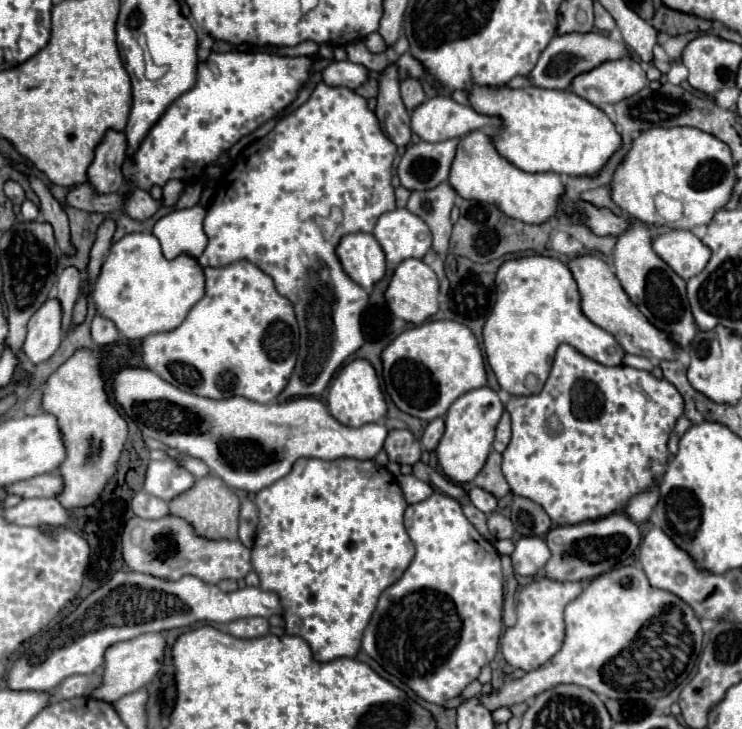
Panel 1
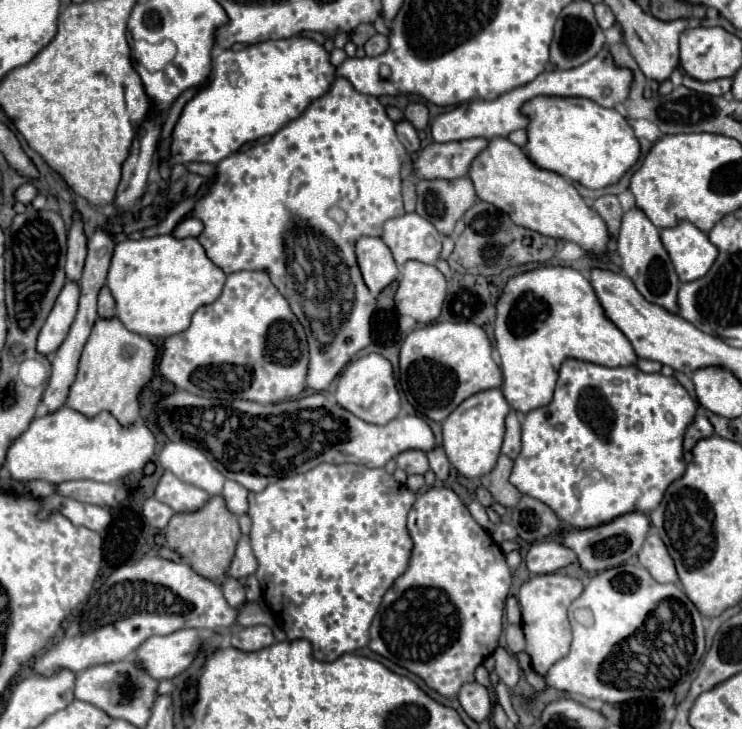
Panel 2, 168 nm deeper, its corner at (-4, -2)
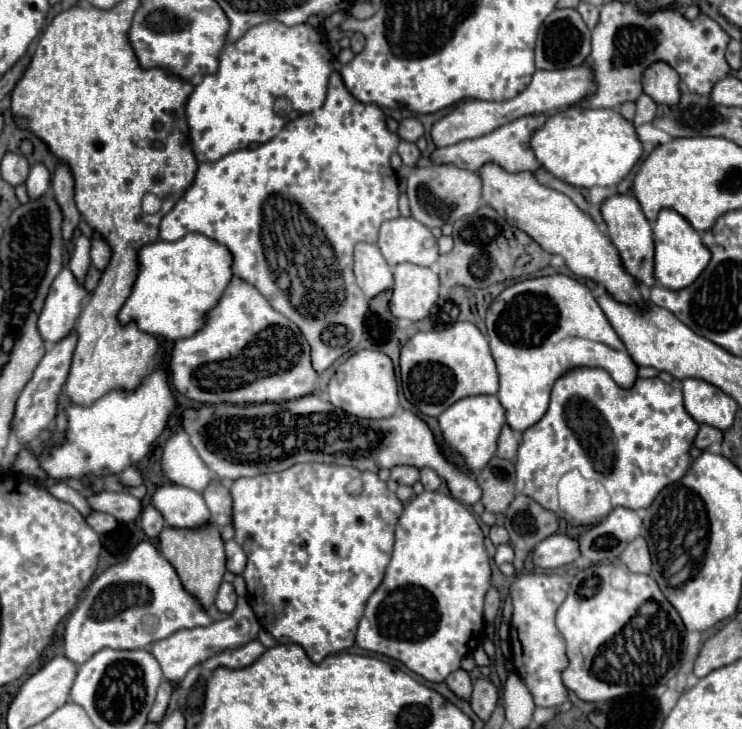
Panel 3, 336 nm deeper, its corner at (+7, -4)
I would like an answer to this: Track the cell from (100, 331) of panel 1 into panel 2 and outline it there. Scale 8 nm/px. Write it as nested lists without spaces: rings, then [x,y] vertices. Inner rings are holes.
[[[104,287],[98,295],[98,317],[100,319],[112,319],[116,315],[116,309],[114,309],[114,299],[108,291],[108,287]]]

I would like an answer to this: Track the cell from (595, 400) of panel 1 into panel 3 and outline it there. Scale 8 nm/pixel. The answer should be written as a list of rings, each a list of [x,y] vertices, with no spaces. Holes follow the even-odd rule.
[[[579,367],[579,369],[573,369],[569,373],[565,373],[561,379],[557,379],[557,383],[553,385],[553,393],[551,393],[551,405],[545,413],[545,417],[529,427],[525,433],[523,433],[523,443],[519,445],[519,453],[517,453],[517,491],[533,497],[541,507],[553,511],[553,513],[559,513],[559,501],[557,501],[557,481],[567,473],[567,471],[573,471],[573,469],[579,469],[583,477],[587,479],[595,479],[599,483],[603,483],[603,487],[607,489],[609,497],[611,497],[611,505],[613,507],[627,507],[627,509],[645,509],[653,503],[653,499],[659,495],[659,491],[675,481],[679,481],[685,471],[689,471],[689,449],[693,447],[693,439],[697,437],[697,431],[699,431],[699,423],[685,411],[683,407],[683,395],[681,395],[681,389],[675,389],[667,383],[663,383],[659,377],[655,379],[637,379],[637,383],[631,387],[631,389],[621,389],[613,379],[611,375],[605,371],[605,369],[589,369],[589,367]]]

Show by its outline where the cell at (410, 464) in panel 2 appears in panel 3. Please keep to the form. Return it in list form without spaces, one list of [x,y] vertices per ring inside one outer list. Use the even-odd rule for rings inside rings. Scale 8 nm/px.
[[[393,467],[391,469],[391,479],[397,481],[399,485],[415,485],[419,481],[419,469],[415,467]]]

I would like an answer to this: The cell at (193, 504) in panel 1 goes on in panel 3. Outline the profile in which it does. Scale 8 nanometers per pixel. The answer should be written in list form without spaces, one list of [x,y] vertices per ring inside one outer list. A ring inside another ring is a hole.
[[[205,525],[201,529],[175,529],[165,527],[159,535],[159,549],[161,555],[175,567],[183,587],[203,605],[203,609],[209,609],[215,603],[217,589],[223,581],[225,573],[225,551],[223,551],[223,539],[217,531],[217,527]]]

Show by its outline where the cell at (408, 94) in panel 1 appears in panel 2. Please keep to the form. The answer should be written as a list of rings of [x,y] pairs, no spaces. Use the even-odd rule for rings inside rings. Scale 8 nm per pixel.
[[[410,103],[404,109],[404,115],[416,129],[424,129],[428,125],[428,107],[424,103]]]

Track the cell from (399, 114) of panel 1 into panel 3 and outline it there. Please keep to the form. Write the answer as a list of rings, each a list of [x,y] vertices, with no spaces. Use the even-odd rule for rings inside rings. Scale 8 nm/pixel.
[[[401,141],[397,153],[401,155],[401,159],[403,159],[403,163],[405,163],[407,167],[417,167],[417,161],[419,161],[419,157],[421,157],[421,151],[417,149],[415,143]]]

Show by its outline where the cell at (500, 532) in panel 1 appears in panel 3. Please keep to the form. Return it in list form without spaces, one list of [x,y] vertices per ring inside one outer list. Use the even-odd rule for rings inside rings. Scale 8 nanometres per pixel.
[[[493,525],[493,527],[491,527],[491,533],[489,533],[489,539],[493,541],[493,545],[501,545],[501,543],[509,543],[509,533],[505,531],[505,527]]]

